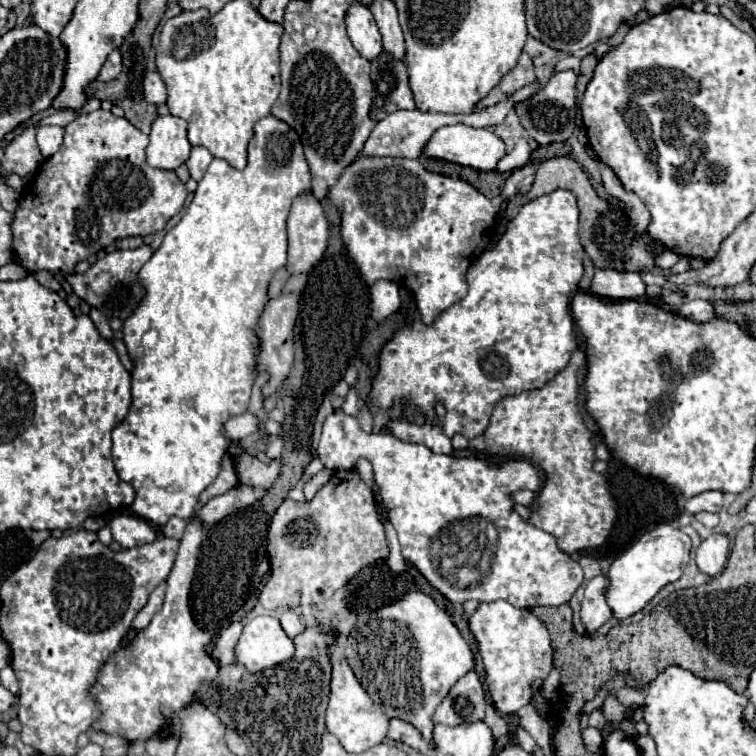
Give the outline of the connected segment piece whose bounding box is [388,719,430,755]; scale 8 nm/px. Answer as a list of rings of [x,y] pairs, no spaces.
[[[390,719],[390,729],[388,729],[388,739],[394,739],[394,741],[402,741],[406,745],[410,745],[412,749],[424,753],[424,755],[430,755],[430,745],[424,741],[424,737],[420,735],[420,731],[408,723],[408,721],[402,721],[402,719]]]

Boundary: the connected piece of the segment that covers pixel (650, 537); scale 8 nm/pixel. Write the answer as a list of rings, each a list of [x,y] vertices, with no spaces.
[[[670,523],[644,533],[630,549],[626,549],[606,571],[608,587],[604,589],[606,603],[618,621],[642,611],[662,587],[680,579],[690,559],[690,537]]]

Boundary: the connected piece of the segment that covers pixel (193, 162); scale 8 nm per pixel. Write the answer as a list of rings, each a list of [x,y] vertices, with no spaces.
[[[192,147],[190,159],[186,161],[186,167],[190,169],[190,177],[194,181],[200,181],[204,177],[204,173],[206,173],[210,161],[212,161],[212,155],[210,155],[208,149],[204,149],[204,147]]]

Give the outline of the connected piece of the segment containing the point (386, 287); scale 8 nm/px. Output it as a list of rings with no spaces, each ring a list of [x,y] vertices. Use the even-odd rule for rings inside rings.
[[[376,281],[370,289],[370,299],[372,299],[372,317],[374,321],[380,323],[400,307],[398,285],[392,281]]]

